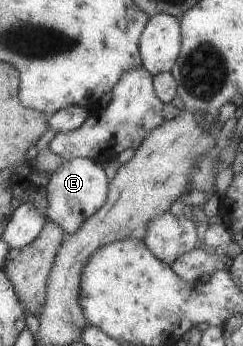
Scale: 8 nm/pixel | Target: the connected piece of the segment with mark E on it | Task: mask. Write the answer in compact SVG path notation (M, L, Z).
M90 158L63 160L46 185L46 220L56 224L65 236L77 231L77 227L93 215L105 201L108 179L100 165Z

